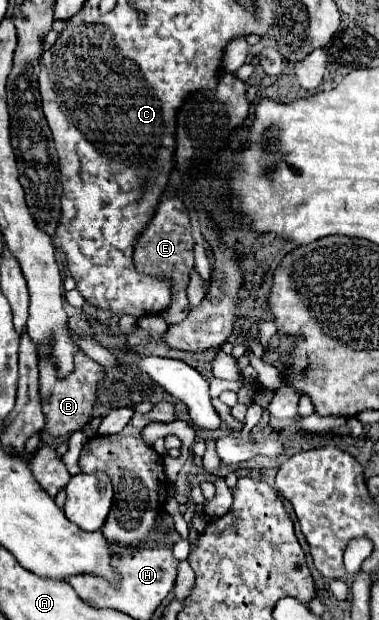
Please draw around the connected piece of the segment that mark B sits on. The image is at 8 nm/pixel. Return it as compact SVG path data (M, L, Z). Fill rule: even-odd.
M46 350L38 352L40 362L40 396L42 396L42 412L46 416L46 432L52 436L62 436L66 432L74 432L84 428L84 424L90 420L92 406L98 402L96 396L96 384L104 376L104 368L98 362L92 362L88 356L80 356L74 360L74 372L66 380L56 380L52 360L46 356Z

